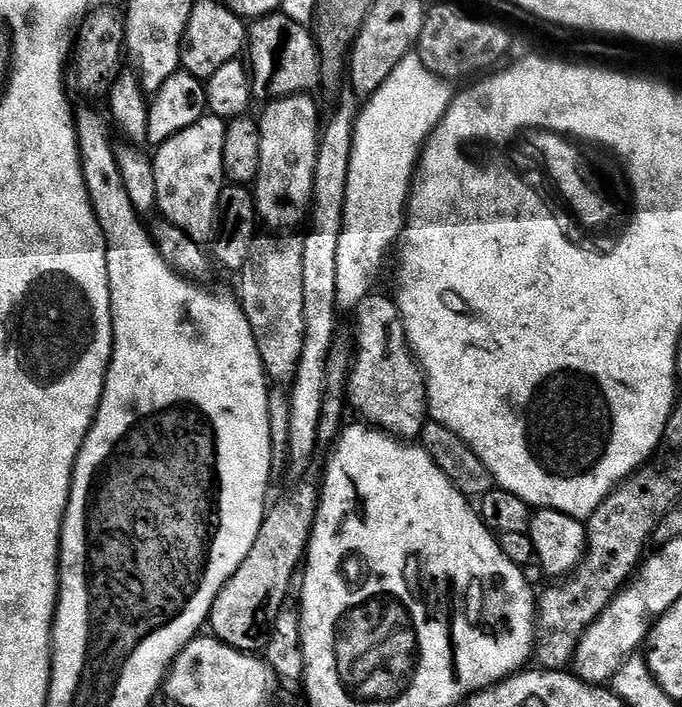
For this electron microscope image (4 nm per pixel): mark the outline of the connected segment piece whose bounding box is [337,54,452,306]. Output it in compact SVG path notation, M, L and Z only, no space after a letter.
M409 54L402 58L402 62L398 62L398 66L394 66L390 78L382 82L380 89L373 96L367 97L365 104L368 105L359 109L346 182L343 228L338 238L337 294L341 305L355 306L373 291L372 283L384 264L384 251L391 244L393 247L404 231L406 209L418 161L429 136L435 133L437 126L447 117L444 115L447 114L448 103L452 100L448 88L445 81L421 62L419 55Z

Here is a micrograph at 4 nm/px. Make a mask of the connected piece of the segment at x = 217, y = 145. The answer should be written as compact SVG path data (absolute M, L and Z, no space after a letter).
M205 114L198 122L186 126L186 130L159 145L155 149L156 156L151 157L159 215L197 242L211 241L214 236L218 194L226 183L222 162L222 146L225 142L225 121Z

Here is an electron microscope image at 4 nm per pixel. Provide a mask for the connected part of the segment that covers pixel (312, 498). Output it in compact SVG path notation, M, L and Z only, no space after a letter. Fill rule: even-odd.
M309 478L297 479L292 485L288 493L277 502L276 505L267 509L264 524L258 530L258 538L254 538L254 546L250 550L250 554L246 558L246 562L242 562L242 566L238 566L238 570L234 570L234 574L226 582L226 586L222 586L222 590L216 595L216 601L213 608L216 610L216 627L211 629L211 635L220 632L218 639L228 644L238 651L259 653L261 649L269 643L268 631L272 628L272 623L276 620L276 615L280 612L280 607L284 604L284 599L288 596L288 587L297 579L298 573L301 571L302 565L306 559L308 551L308 539L312 536L312 527L316 525L316 511L320 505L321 489ZM228 612L240 612L240 616L236 616L236 620L224 620L224 616L228 616Z

